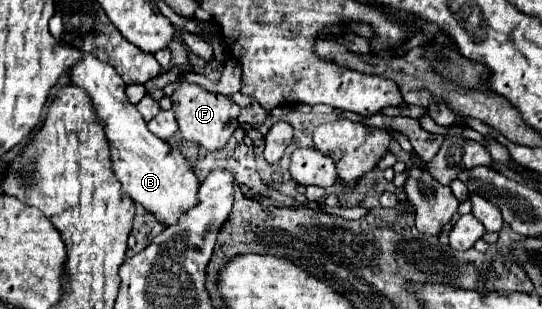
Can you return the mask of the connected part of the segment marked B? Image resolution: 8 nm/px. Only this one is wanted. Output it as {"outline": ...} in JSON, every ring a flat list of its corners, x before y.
{"outline":[[83,53,83,59,79,59,69,69,69,75,71,85,87,91,93,111,97,115,97,123,105,127,111,151,111,165,123,191,135,203,141,203,147,211,155,213,155,217,163,225,173,225,185,211,197,205,199,191,199,181,181,151,151,135,145,119,137,111,137,107,127,99,123,79,109,63,103,63,93,55]]}

